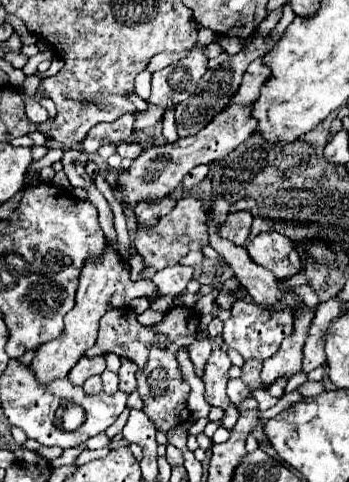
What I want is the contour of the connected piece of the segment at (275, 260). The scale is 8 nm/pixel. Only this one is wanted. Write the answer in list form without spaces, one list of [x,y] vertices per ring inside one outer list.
[[[263,232],[263,234],[255,236],[247,244],[247,252],[255,264],[271,270],[273,274],[277,274],[277,278],[291,278],[303,270],[303,252],[297,248],[297,244],[293,240],[285,238],[279,232]]]

